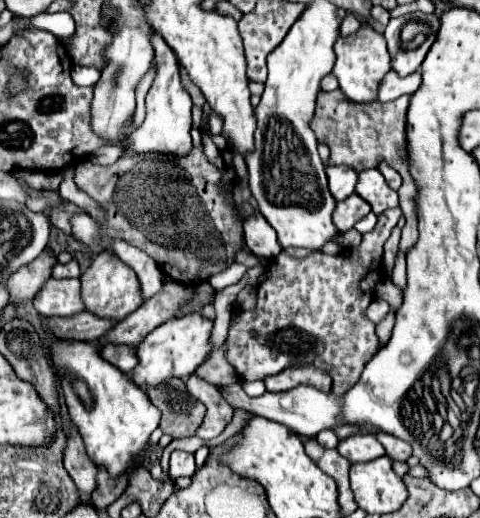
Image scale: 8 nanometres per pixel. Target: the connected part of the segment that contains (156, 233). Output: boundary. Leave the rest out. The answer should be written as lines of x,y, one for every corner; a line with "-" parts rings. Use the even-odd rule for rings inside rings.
192,127
192,149
184,157
166,153
126,153
110,167
84,161
76,167
74,181
106,209
108,221
102,223
102,233
146,251
170,279
188,285
208,281
208,277
214,275
214,267
228,267
232,263
242,247
242,221
252,213
248,203
242,213
236,211
230,197
220,193
220,171
210,165
202,153
200,127

